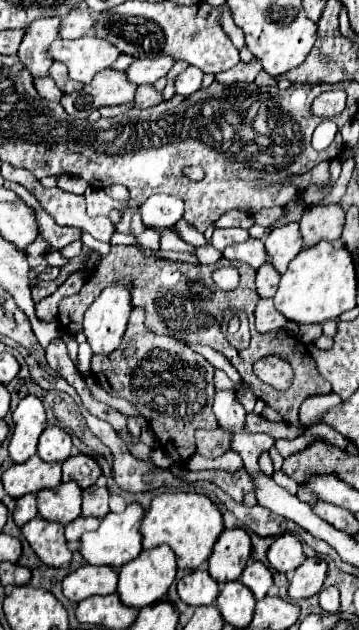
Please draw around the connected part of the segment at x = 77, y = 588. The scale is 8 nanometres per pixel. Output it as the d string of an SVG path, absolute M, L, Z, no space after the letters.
M85 564L63 580L63 594L75 604L93 594L113 594L115 588L117 570L111 566Z

